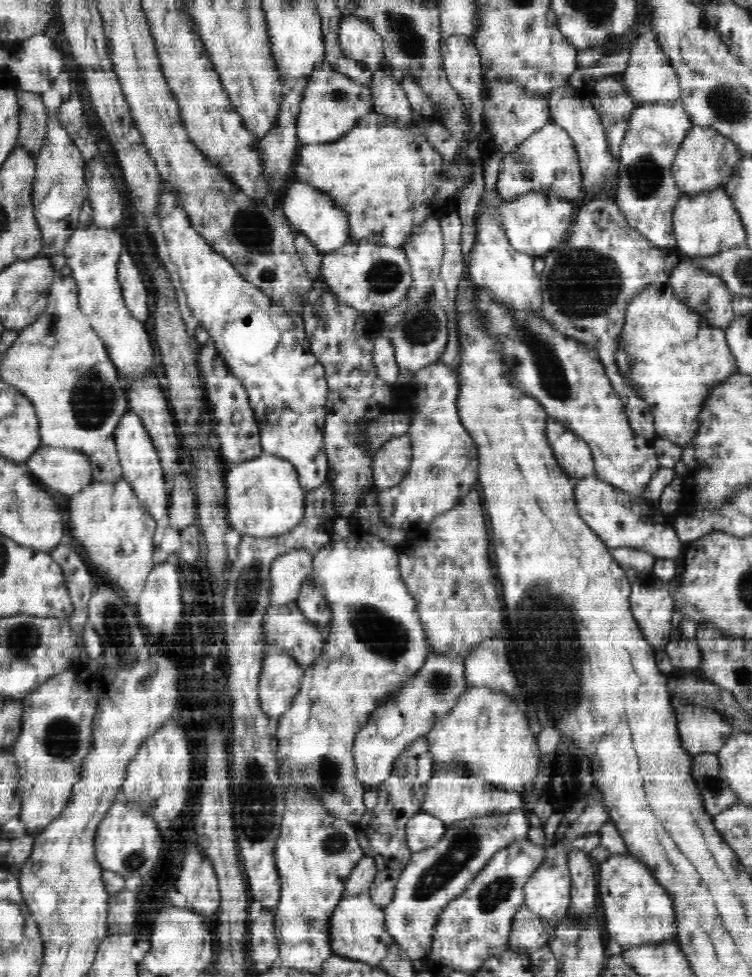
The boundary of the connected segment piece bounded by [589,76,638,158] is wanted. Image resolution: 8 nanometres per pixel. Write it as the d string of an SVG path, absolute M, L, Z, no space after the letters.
M605 76L590 89L589 99L600 115L615 158L629 129L630 116L638 103L628 94L623 81Z

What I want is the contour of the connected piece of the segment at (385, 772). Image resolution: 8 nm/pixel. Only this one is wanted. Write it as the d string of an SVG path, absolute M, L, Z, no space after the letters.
M434 653L426 659L415 679L390 698L389 703L378 707L370 715L369 723L356 735L353 755L358 778L376 791L394 772L394 763L415 740L424 738L438 719L450 712L468 686L463 654Z

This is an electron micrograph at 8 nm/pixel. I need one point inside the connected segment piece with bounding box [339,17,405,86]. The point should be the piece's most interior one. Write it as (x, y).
(359, 41)

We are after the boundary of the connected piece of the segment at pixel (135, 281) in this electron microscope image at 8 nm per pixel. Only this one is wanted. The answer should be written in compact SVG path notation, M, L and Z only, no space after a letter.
M122 254L122 258L120 258L117 277L119 283L122 284L126 307L133 314L134 319L142 323L146 322L150 318L148 292L144 288L138 266L134 264L134 260L128 254Z

